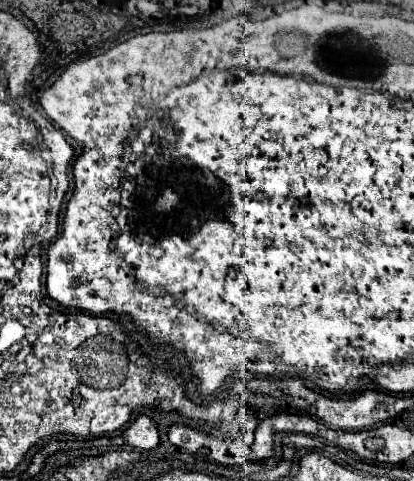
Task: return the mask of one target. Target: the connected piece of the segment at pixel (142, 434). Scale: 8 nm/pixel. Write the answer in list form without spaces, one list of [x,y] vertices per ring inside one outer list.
[[[138,414],[124,434],[126,434],[126,444],[132,448],[140,448],[140,450],[156,448],[160,442],[156,422],[146,414]]]

